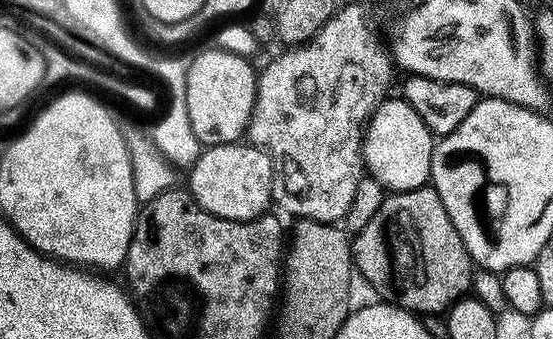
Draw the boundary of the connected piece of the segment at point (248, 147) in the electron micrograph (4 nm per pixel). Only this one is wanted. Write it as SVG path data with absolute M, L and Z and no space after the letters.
M236 142L232 146L218 146L207 151L198 174L198 190L204 209L217 214L222 220L246 226L250 222L262 222L274 207L274 183L272 165L260 147L248 142Z

